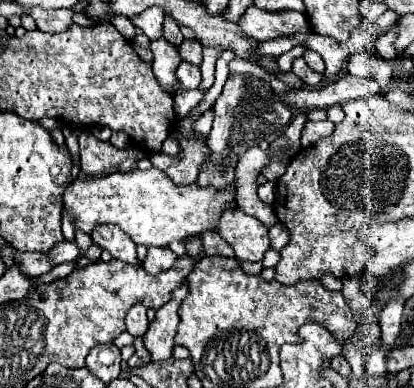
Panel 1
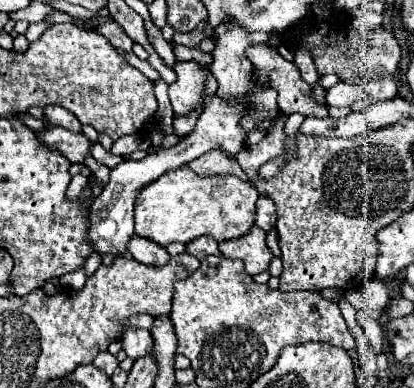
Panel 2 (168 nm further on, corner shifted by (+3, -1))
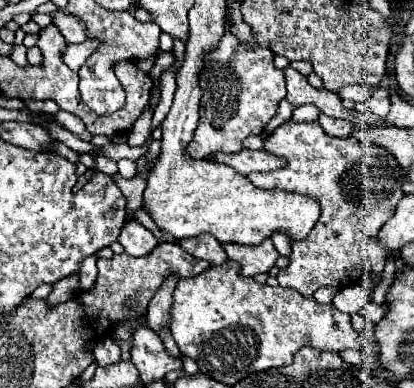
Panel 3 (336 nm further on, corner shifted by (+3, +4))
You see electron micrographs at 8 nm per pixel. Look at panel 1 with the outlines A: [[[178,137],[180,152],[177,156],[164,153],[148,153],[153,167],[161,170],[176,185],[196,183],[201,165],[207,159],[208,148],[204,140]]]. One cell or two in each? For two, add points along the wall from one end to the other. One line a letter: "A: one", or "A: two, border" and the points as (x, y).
A: one

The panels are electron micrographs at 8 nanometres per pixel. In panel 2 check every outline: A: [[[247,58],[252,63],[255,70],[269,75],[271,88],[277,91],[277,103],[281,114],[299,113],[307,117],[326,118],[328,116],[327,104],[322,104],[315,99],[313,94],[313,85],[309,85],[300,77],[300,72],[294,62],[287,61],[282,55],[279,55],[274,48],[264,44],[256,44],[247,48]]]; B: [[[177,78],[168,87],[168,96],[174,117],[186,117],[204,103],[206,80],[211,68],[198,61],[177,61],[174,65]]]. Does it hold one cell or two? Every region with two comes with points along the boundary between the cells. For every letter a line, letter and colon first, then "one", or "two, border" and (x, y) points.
A: one
B: one

